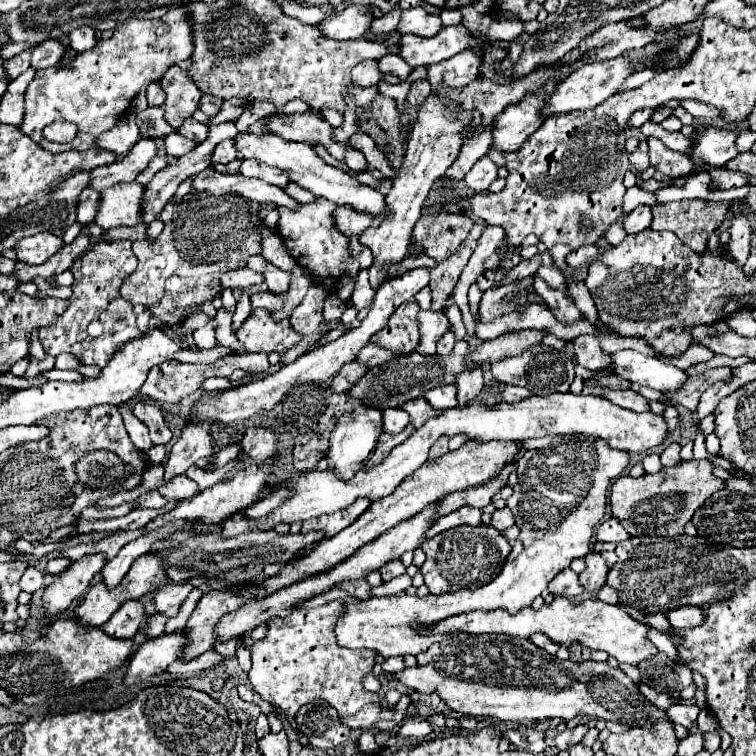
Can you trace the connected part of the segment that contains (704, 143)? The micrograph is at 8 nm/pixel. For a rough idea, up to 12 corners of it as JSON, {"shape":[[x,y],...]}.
{"shape":[[701,128],[693,162],[723,168],[739,154],[739,132]]}

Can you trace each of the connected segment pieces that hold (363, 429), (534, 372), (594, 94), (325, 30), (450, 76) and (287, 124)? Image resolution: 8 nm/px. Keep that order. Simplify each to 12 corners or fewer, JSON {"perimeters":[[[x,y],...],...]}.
{"perimeters":[[[361,406],[331,432],[329,470],[355,476],[383,432],[383,412]],[[535,344],[491,366],[497,382],[539,396],[569,392],[567,354]],[[623,56],[563,78],[541,116],[589,110],[631,76]],[[351,4],[319,32],[335,40],[355,40],[369,32],[371,6]],[[463,52],[429,66],[433,92],[441,82],[467,86],[481,76],[481,58]],[[315,112],[269,114],[267,130],[283,140],[321,142],[343,160],[349,142]]]}

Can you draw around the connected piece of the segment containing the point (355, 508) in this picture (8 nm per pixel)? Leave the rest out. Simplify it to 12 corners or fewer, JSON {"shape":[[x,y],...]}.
{"shape":[[359,498],[339,512],[305,520],[301,532],[339,534],[353,524],[371,500]]}

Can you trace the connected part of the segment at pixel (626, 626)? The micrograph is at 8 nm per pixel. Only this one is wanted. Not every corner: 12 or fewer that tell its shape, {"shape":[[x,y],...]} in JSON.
{"shape":[[601,600],[473,610],[419,634],[535,632],[637,666],[659,650],[649,626]]}

